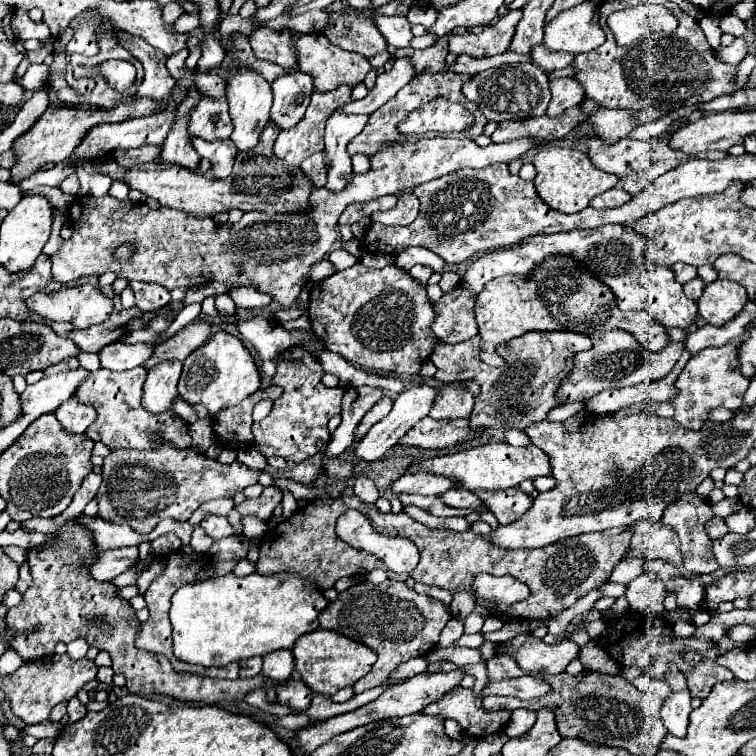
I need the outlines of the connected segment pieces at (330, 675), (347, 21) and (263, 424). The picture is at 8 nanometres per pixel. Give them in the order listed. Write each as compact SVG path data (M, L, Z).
M322 628L300 636L292 648L292 654L296 670L300 678L306 682L306 686L324 696L332 696L340 688L352 686L362 676L366 676L376 662L376 652L372 652L368 646L354 642L342 634L336 634L334 630L322 630Z
M346 8L344 12L328 12L328 18L330 22L324 28L324 36L334 46L358 52L364 58L386 50L384 36L380 36L380 30L362 12Z
M292 346L286 352L282 352L276 358L278 370L272 378L272 382L280 388L284 388L284 394L272 404L272 412L260 420L252 424L252 432L254 432L254 446L258 452L262 452L264 456L282 456L288 464L300 464L304 460L308 460L310 456L316 456L320 452L320 448L330 440L330 432L326 428L328 420L340 412L340 402L344 396L344 388L326 388L320 380L324 376L324 370L320 366L320 362L306 350L300 346Z

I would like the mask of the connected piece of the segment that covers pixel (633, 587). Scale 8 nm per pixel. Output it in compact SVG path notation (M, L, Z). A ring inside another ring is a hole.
M642 572L628 584L626 598L634 612L644 614L662 614L664 612L664 582L654 572Z

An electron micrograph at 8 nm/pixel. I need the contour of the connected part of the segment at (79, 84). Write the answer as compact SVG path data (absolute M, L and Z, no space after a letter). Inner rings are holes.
M68 68L68 76L66 76L66 80L70 82L70 86L72 86L80 96L92 92L92 88L94 88L94 78L92 78L92 76L88 76L88 78L74 78L70 70L72 70L72 68Z

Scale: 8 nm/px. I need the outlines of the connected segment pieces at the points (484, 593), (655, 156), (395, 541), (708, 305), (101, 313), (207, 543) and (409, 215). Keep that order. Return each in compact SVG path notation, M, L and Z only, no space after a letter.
M476 574L472 582L472 590L476 594L476 604L486 608L490 614L498 616L506 624L510 622L508 608L530 596L528 586L512 576Z
M664 134L664 136L654 138L650 142L638 142L632 138L622 138L620 142L612 144L612 146L606 146L600 138L588 138L588 156L590 156L592 164L596 164L600 170L616 174L620 178L616 188L622 188L628 194L636 196L638 192L648 188L648 184L652 184L660 174L684 164L690 158L684 152L676 152L676 150L668 148L668 138L670 138L670 134L668 136Z
M348 510L338 518L336 534L352 548L366 550L384 560L392 572L410 572L419 562L419 550L411 540L378 534L368 518L356 510Z
M720 278L708 284L702 296L696 300L698 314L714 326L724 326L726 322L736 318L746 302L748 296L740 284Z
M82 284L76 288L60 288L52 296L38 292L28 300L28 306L46 320L64 320L86 328L104 322L112 314L114 302L92 284Z
M194 528L194 534L192 534L192 540L190 540L190 546L192 546L192 550L194 552L208 552L208 548L212 546L212 538L210 536L206 536L206 532L204 532L204 528Z
M404 192L392 210L374 212L370 218L372 222L380 222L386 226L406 226L406 224L412 224L412 220L418 216L418 208L420 208L420 202L416 200L416 196L412 196L410 192Z

